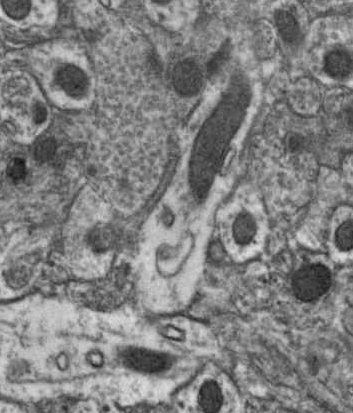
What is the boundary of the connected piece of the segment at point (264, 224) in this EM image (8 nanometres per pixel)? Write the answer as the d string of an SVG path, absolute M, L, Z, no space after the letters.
M249 177L241 179L228 199L219 206L215 215L215 223L226 259L230 263L235 266L244 266L265 255L272 222L262 191Z

